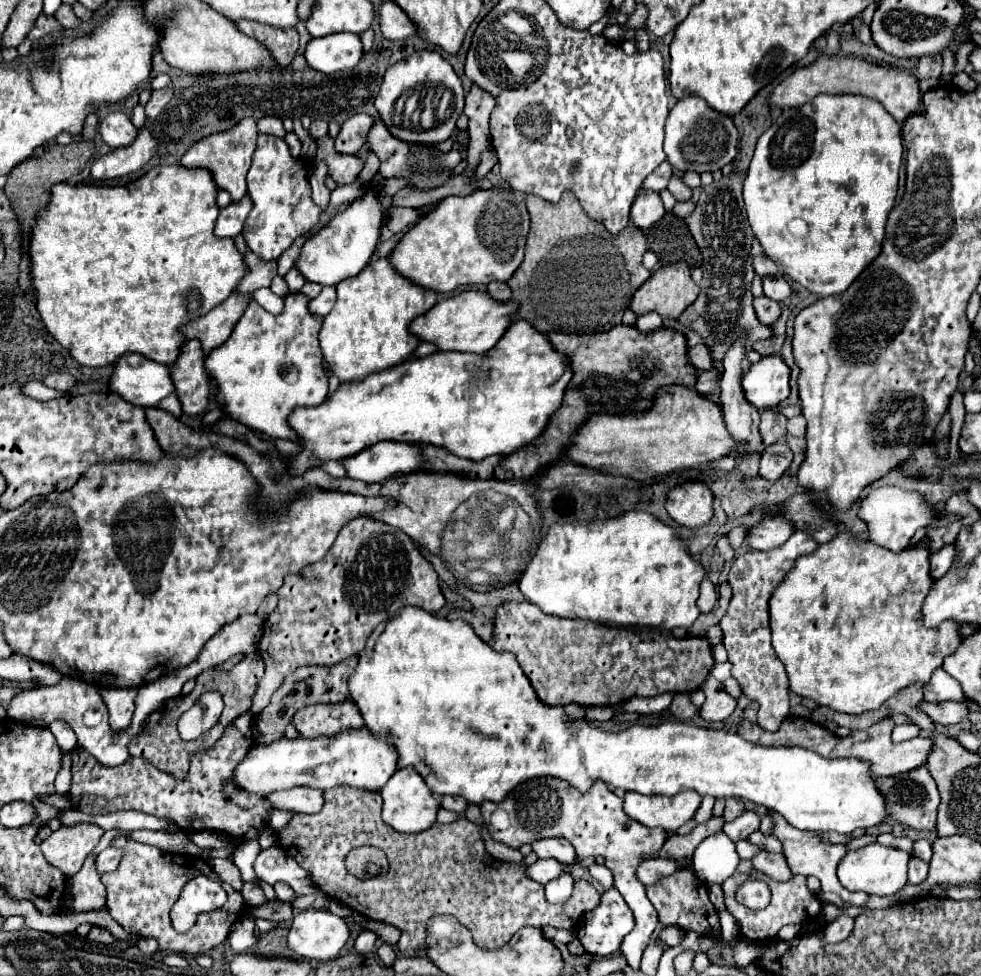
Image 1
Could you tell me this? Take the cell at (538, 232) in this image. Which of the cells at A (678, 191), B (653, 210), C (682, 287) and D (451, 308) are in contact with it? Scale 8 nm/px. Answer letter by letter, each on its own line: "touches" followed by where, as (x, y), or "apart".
A: apart
B: touches (637, 226)
C: touches (638, 288)
D: touches (515, 311)

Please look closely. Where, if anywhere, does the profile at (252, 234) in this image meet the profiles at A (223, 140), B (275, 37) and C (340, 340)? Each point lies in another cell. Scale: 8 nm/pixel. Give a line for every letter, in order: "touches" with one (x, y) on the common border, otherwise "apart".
A: touches (251, 163)
B: apart
C: apart

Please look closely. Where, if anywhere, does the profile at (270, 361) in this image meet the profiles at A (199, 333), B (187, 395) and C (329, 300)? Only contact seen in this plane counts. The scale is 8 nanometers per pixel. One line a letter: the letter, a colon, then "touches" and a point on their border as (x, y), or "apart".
A: touches (232, 330)
B: touches (208, 374)
C: touches (312, 312)

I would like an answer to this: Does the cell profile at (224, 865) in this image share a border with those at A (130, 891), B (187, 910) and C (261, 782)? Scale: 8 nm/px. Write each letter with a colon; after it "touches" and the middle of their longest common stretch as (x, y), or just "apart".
A: touches (233, 889)
B: touches (220, 882)
C: apart

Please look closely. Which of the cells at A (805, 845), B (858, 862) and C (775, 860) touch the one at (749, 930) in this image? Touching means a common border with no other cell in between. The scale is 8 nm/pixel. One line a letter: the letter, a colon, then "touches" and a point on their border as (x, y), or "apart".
A: touches (800, 874)
B: apart
C: touches (780, 880)

